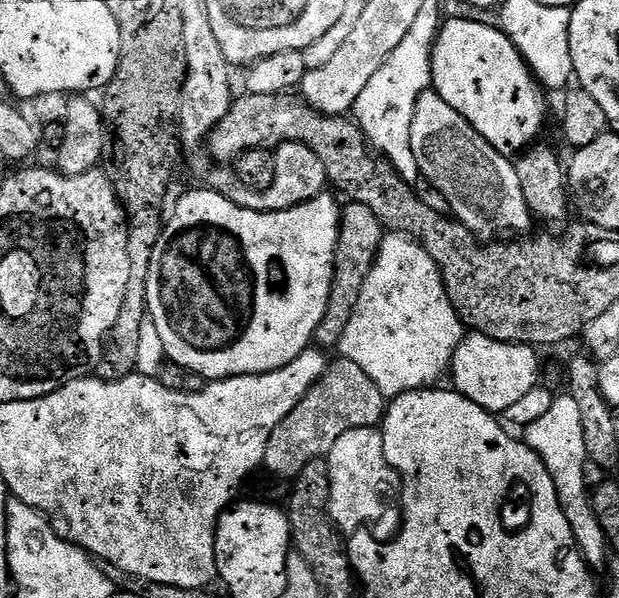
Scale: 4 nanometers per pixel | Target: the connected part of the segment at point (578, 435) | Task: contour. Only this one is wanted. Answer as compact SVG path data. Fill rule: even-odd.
M569 394L557 395L552 401L550 411L538 418L538 422L530 422L527 428L523 429L522 439L542 458L556 487L558 502L566 514L566 522L570 522L570 530L577 532L580 528L599 528L600 523L590 499L588 476L584 473L584 467L589 467L590 461L582 434L581 411L578 410L578 403L574 398Z

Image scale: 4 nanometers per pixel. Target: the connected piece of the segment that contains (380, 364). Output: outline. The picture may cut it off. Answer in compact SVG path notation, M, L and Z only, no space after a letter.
M389 231L366 278L366 286L362 286L362 294L358 294L358 306L354 306L346 334L342 334L338 345L339 355L354 362L354 366L362 366L362 370L374 378L374 386L382 390L385 398L391 398L433 387L439 381L436 379L451 369L454 354L465 335L466 325L446 294L444 279L434 258L412 237Z

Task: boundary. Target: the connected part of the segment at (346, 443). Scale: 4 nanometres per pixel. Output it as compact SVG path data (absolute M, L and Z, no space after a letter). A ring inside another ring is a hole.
M379 427L350 430L347 434L342 434L342 438L338 438L338 442L334 442L326 459L330 470L328 515L333 525L341 533L351 534L361 531L365 526L372 526L368 524L374 523L375 520L382 519L384 511L388 508L388 503L396 496L396 487L399 489L402 484L401 473L394 471L386 458L383 431Z

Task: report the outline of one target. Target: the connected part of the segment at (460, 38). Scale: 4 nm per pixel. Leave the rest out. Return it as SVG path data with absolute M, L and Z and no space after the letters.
M446 20L439 25L436 42L432 46L432 88L446 103L454 106L454 110L458 110L458 114L462 114L462 118L466 118L466 122L470 122L470 126L474 126L474 130L478 130L478 134L482 134L482 138L486 138L486 142L490 142L490 146L494 146L494 150L498 150L503 156L512 158L532 148L541 139L540 131L544 128L544 115L548 108L544 105L545 93L541 85L528 69L528 64L514 42L510 42L508 35L500 31L495 23Z

